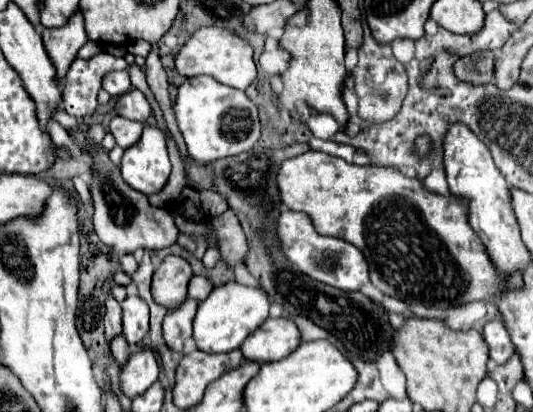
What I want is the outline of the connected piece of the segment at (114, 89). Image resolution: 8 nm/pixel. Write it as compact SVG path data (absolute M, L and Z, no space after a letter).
M120 70L120 72L108 72L108 76L104 76L102 80L102 88L110 94L110 96L122 96L126 94L132 84L130 84L130 76L126 70Z

